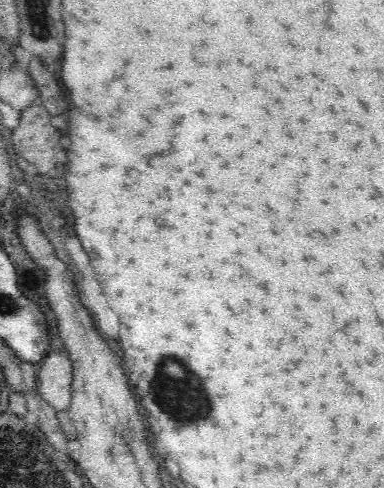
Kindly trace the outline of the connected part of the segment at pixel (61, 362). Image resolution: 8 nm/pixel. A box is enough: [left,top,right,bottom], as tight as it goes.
[36,351,72,412]

